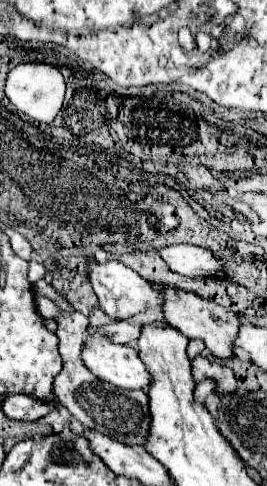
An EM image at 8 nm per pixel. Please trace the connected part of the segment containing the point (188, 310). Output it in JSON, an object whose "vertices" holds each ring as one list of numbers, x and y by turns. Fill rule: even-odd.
{"vertices":[[163,287,163,289,165,289,165,303,163,303,165,321,171,323,173,327,177,327,187,337,201,339,215,359,225,359,225,361,233,359,235,335,239,335,239,325,241,325,239,319,235,317,235,313,231,313,229,309,225,309,213,301,205,301,193,293,177,291,171,287]]}

